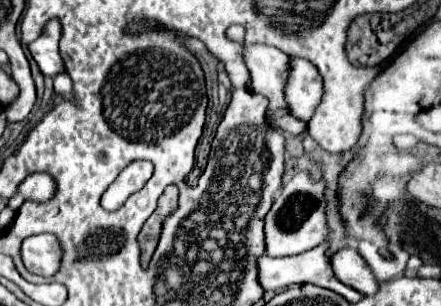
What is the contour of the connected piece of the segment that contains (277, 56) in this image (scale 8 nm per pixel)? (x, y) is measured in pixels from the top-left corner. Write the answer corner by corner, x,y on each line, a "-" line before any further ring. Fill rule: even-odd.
251,43
245,45
243,61
251,75
253,91
269,99
271,109
285,109
283,81
287,77
289,57
271,45

